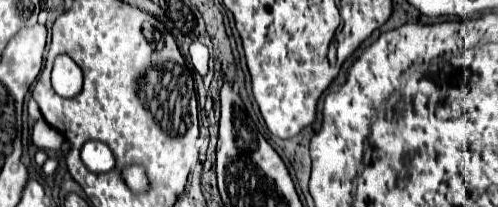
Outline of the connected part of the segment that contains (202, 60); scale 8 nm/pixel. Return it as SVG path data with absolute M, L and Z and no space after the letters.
M192 43L190 45L190 57L192 57L192 65L194 65L194 69L202 75L202 77L206 77L206 73L208 73L208 49L206 49L206 45L202 45L202 43Z

